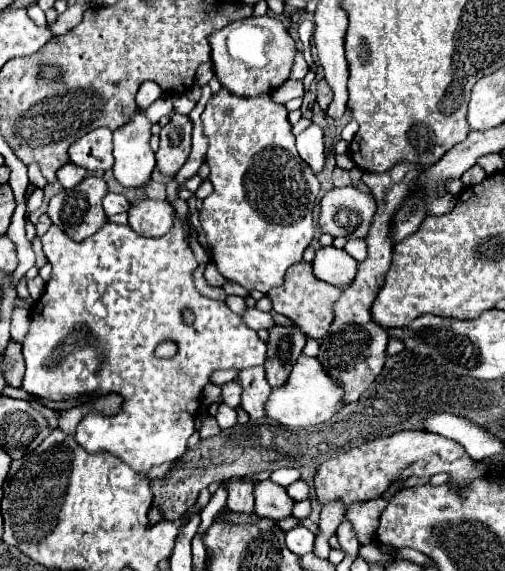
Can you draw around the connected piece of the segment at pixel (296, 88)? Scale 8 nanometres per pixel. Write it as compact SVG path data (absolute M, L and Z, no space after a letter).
M287 79L275 93L273 93L273 99L277 103L287 103L295 97L303 97L305 95L305 89L303 89L303 81L291 81Z

